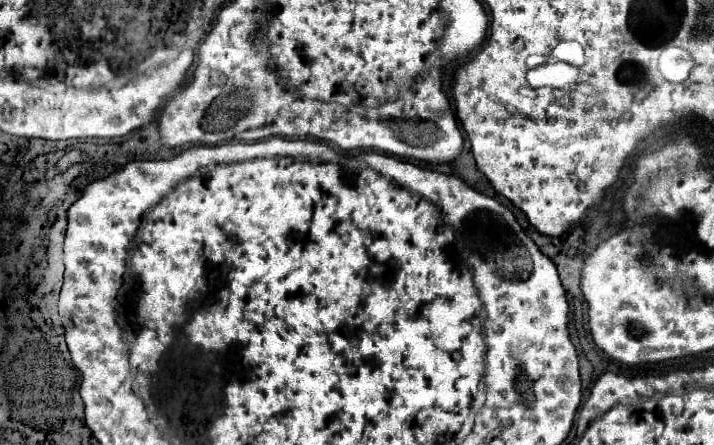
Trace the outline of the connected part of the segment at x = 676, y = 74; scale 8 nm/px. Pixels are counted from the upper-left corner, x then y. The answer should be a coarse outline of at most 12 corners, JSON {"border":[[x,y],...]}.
{"border":[[661,46],[657,70],[667,82],[683,84],[695,68],[685,48]]}

